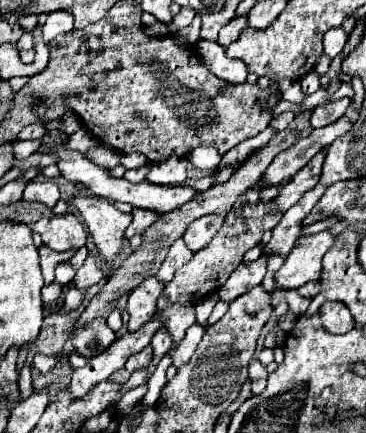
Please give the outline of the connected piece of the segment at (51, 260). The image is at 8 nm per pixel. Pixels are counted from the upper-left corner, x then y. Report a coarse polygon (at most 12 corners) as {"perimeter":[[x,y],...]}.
{"perimeter":[[47,245],[39,247],[41,271],[53,283],[55,265],[67,261],[75,249],[57,253]]}

